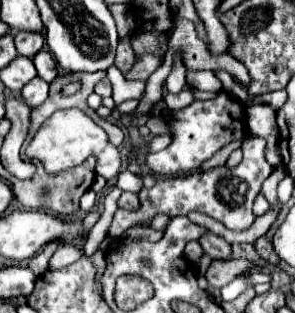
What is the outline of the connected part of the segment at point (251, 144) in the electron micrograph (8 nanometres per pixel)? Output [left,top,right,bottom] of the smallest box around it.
[108,137,272,239]

